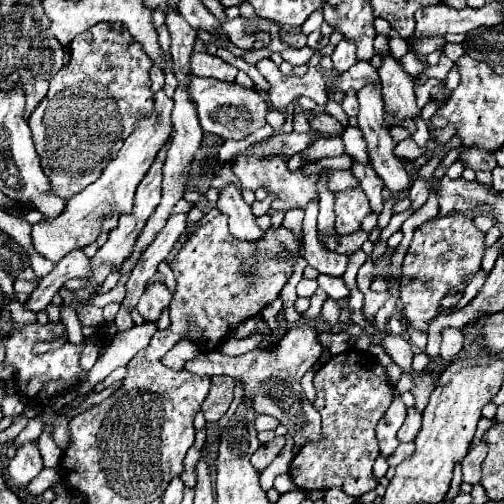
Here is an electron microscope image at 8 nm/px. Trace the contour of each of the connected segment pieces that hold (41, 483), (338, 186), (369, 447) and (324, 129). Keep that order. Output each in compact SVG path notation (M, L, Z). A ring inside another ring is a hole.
M43 469L29 485L27 485L27 489L29 489L29 493L31 495L41 495L45 489L49 489L51 485L55 485L59 481L59 473L57 473L57 469Z
M329 171L329 189L341 191L349 187L357 187L359 181L353 177L351 171Z
M349 349L333 355L315 373L313 383L317 389L315 409L323 417L323 437L311 445L303 445L303 449L295 455L289 467L293 483L305 493L341 487L347 495L363 495L375 489L377 481L371 469L373 461L379 457L375 427L395 395L385 367L369 353Z
M313 113L309 117L309 123L311 123L311 129L313 131L319 131L319 133L325 133L329 137L337 137L341 139L343 133L345 133L345 125L341 125L333 115L329 113Z

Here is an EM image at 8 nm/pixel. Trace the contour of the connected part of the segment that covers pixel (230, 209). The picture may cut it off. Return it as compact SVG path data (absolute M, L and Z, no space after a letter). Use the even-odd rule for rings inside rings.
M229 183L227 187L221 189L217 207L221 209L221 213L229 215L231 235L235 235L237 239L243 239L243 241L261 239L263 231L255 223L255 215L251 213L251 207L245 203L245 199L235 183Z

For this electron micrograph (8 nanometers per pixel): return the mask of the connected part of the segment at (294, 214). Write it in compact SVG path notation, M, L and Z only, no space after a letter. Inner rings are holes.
M291 209L285 213L285 217L283 220L283 225L287 227L287 229L291 229L297 235L297 237L303 237L303 218L304 218L304 210L302 209Z

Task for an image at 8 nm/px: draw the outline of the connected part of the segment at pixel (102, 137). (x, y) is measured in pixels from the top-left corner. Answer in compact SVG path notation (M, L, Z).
M97 23L93 29L89 29L87 33L81 33L79 37L75 37L75 41L71 41L69 53L71 53L69 65L65 65L51 79L51 85L49 85L47 95L43 97L43 101L35 107L35 111L29 117L29 127L31 127L31 133L33 133L33 143L35 143L35 149L37 149L39 157L41 157L43 173L47 173L47 179L51 181L51 193L55 193L55 195L59 195L63 199L73 197L75 193L83 191L87 185L91 185L93 181L97 181L99 179L99 173L103 173L103 169L111 163L111 159L115 157L115 153L121 149L125 137L131 135L131 129L135 127L135 121L139 117L151 117L151 109L155 109L155 99L153 99L151 81L149 81L149 69L151 69L153 61L147 57L147 53L141 49L141 45L131 37L131 33L127 33L127 29L123 29L123 25L119 25L119 23Z

